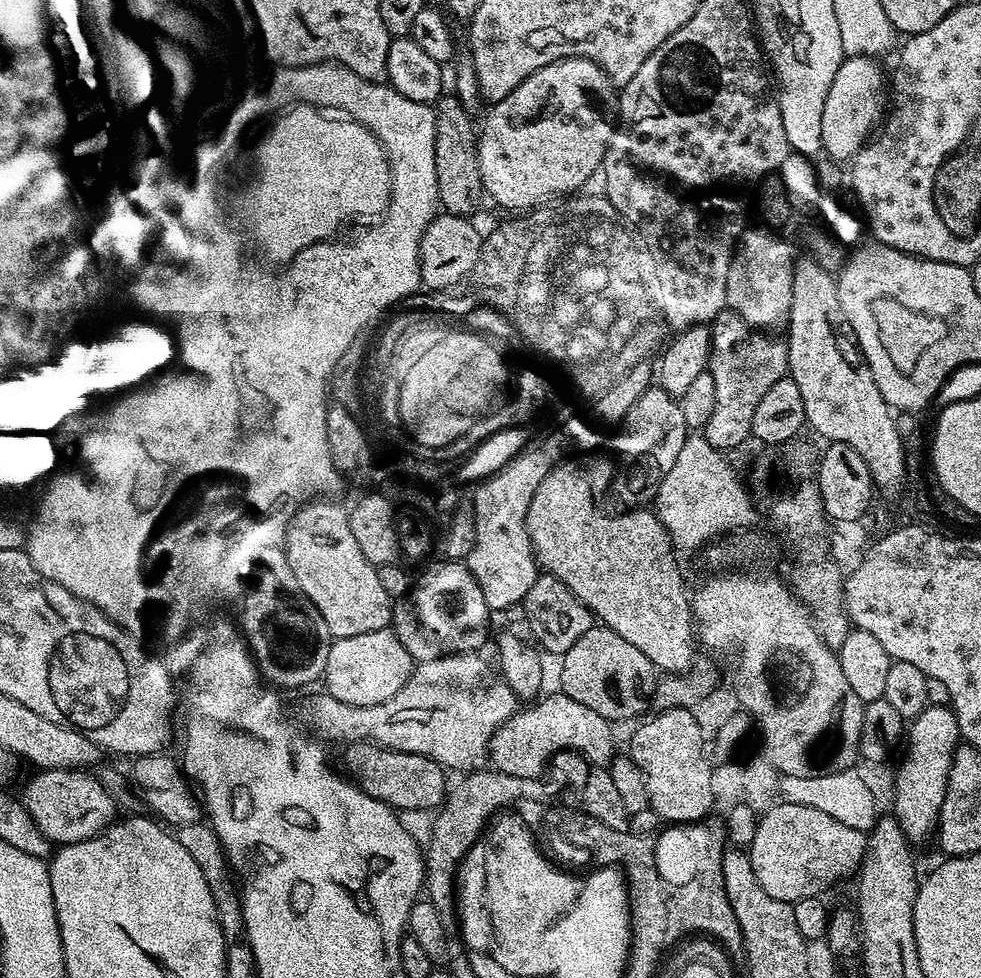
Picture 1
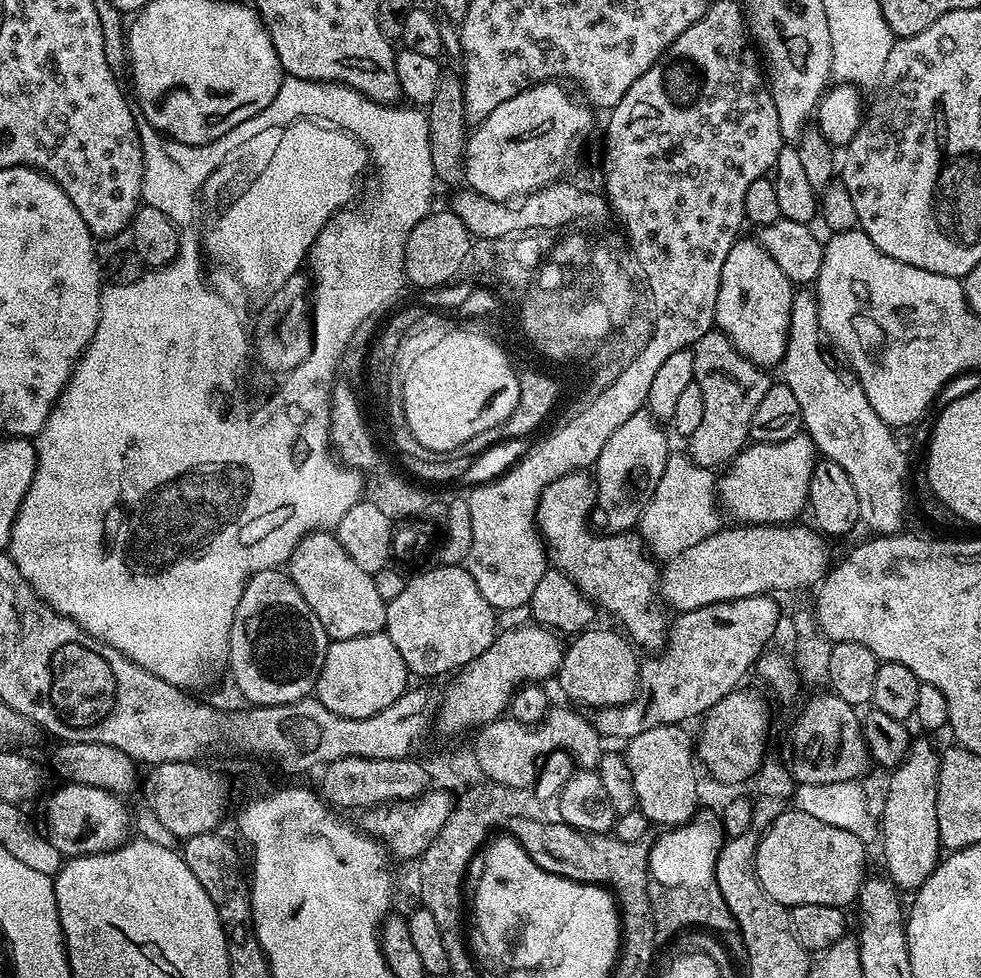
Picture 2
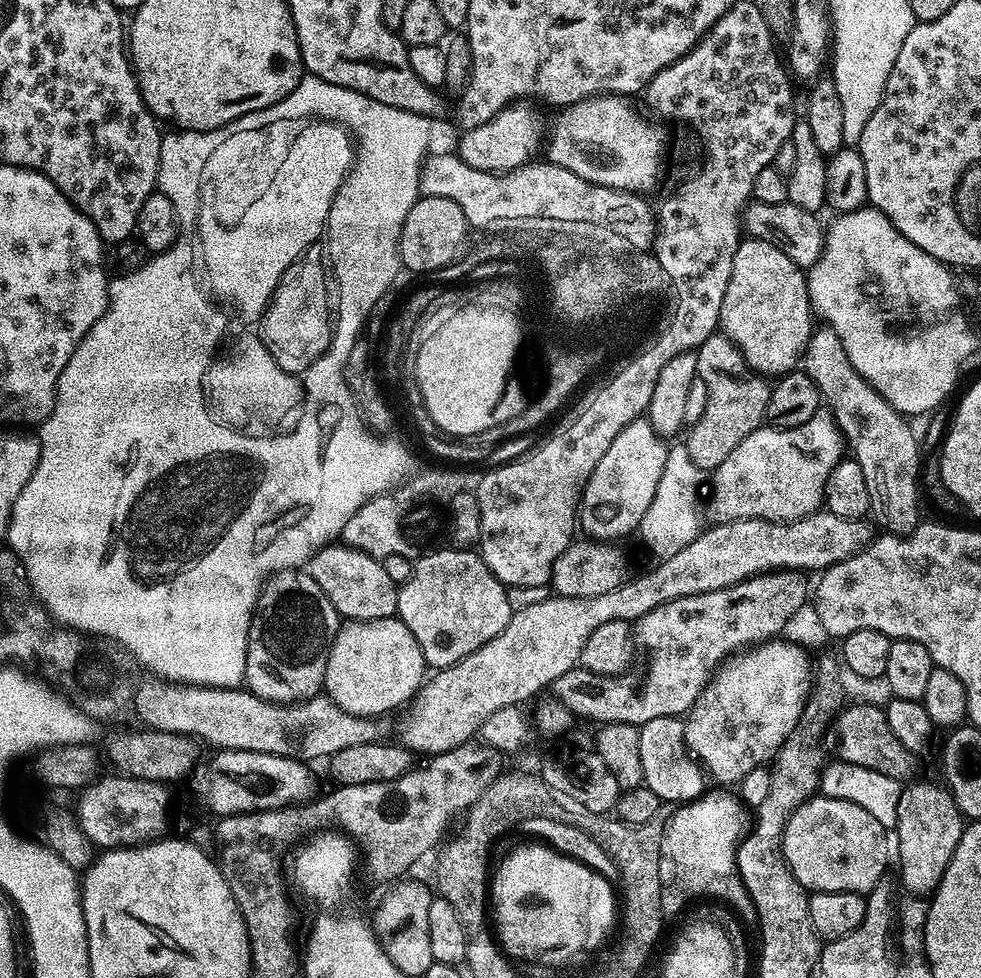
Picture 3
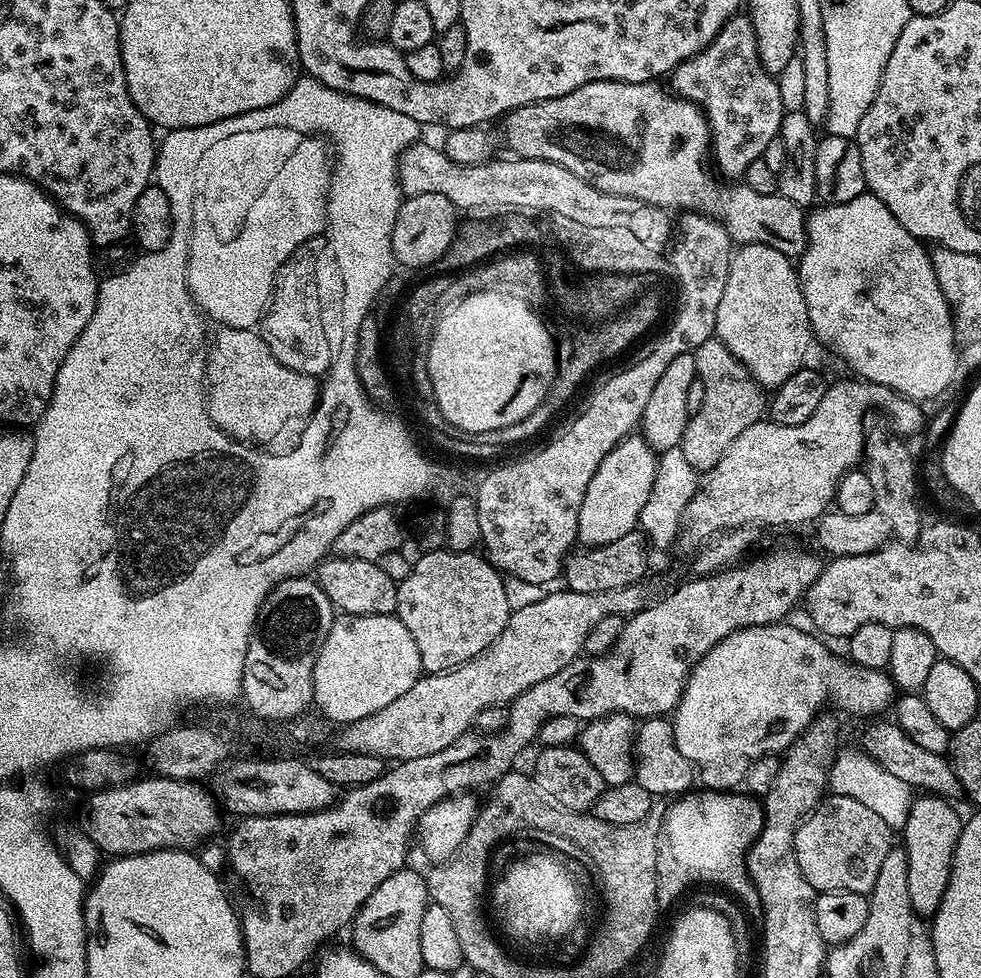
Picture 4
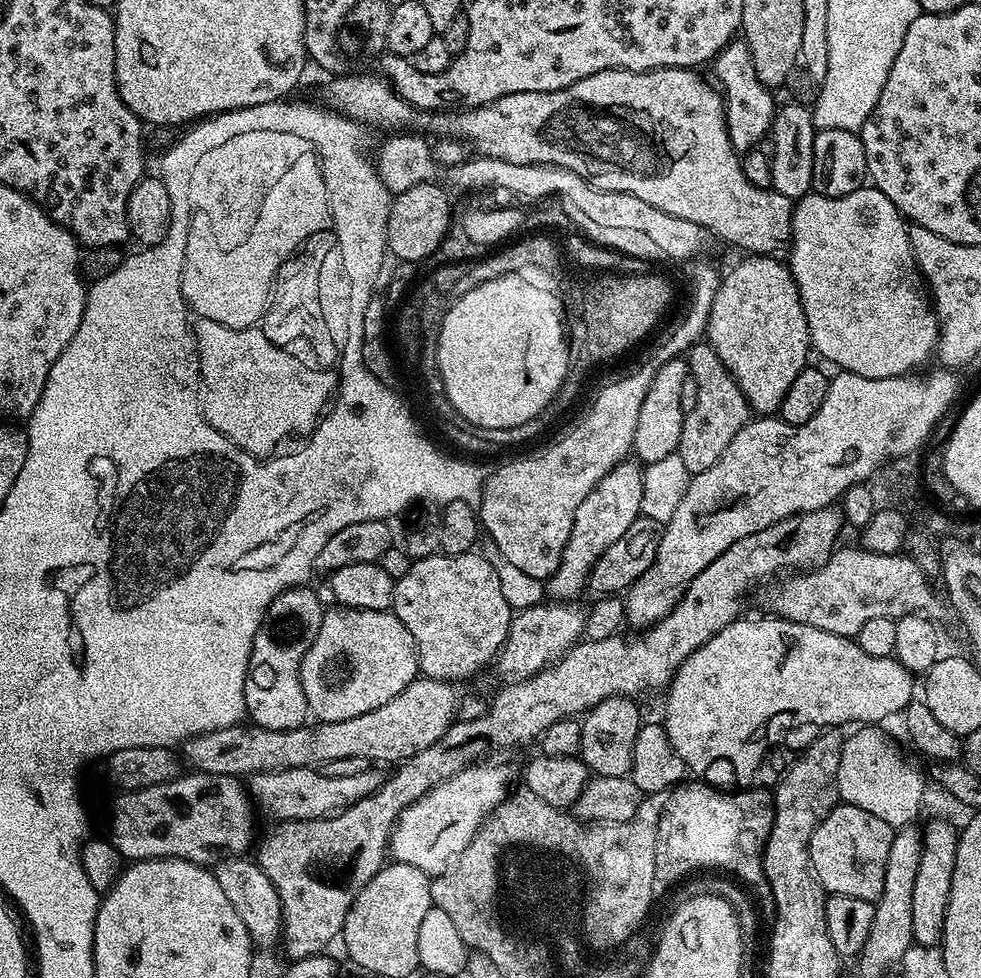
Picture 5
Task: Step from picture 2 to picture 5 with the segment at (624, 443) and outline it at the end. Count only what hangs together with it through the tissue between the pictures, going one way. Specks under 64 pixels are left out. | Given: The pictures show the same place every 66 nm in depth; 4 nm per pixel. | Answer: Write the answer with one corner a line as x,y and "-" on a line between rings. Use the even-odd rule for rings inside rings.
625,462
614,466
586,499
578,506
578,514
574,514
574,526
570,530
570,538
566,542
566,550
562,550
562,562
558,570
548,577
546,592
553,601
572,602
580,591
585,591
588,575
592,573
594,562
630,530
630,522
641,515
643,476
641,465
636,462

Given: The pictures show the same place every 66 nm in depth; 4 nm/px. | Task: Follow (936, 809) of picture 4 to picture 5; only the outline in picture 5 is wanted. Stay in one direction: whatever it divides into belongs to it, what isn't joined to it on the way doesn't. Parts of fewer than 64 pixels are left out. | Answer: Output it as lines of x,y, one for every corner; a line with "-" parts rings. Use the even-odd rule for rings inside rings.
932,820
923,825
922,856
918,862
918,874
914,877
914,899
910,905
912,938
917,945
935,948
943,941
946,906
950,898
950,886
954,882
954,862
956,861
956,841
958,828
944,820

